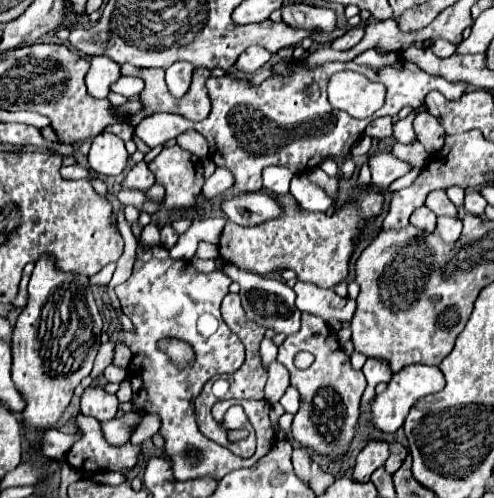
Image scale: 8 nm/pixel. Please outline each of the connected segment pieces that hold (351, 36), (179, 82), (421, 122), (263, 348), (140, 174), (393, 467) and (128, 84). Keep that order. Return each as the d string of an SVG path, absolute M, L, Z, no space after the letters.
M352 27L342 39L336 39L332 43L332 49L336 49L336 51L348 51L354 45L358 45L362 41L362 37L364 37L364 29L362 27Z
M178 61L165 70L165 80L174 97L182 97L188 91L192 81L192 71L194 71L194 65L186 61Z
M428 111L420 113L416 119L414 119L414 131L416 131L416 137L418 141L424 145L424 149L434 155L438 153L442 147L444 147L444 139L446 139L446 133L444 133L444 127L438 123L436 117L432 117Z
M268 331L266 333L266 337L264 337L264 341L262 341L262 345L260 345L260 355L262 355L262 363L264 363L264 367L268 367L270 365L270 361L274 361L276 359L276 343L272 341L272 331Z
M140 161L128 171L128 175L126 175L122 185L124 187L134 187L134 189L140 189L140 191L148 191L154 181L156 179L154 179L154 173L148 169L148 163Z
M392 443L392 445L390 445L390 457L388 457L388 461L384 463L384 469L386 469L388 473L396 473L396 471L400 469L400 465L404 463L406 455L408 455L408 451L406 451L400 443Z
M120 77L112 87L112 93L120 93L124 97L136 97L142 91L142 81L138 77Z

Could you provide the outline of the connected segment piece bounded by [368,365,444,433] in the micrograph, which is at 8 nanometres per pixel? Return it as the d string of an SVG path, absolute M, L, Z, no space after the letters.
M410 365L398 373L394 373L392 381L388 383L386 391L382 391L380 395L376 395L370 401L372 413L370 413L370 425L382 433L394 433L402 427L410 407L416 403L416 399L426 397L430 393L438 393L444 387L444 375L436 369L436 367L426 367L426 365Z

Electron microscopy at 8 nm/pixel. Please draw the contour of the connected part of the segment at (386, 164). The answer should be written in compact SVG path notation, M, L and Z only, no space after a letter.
M376 153L370 157L370 171L372 171L372 185L374 187L388 187L398 177L406 175L412 169L408 161L394 157L392 153Z

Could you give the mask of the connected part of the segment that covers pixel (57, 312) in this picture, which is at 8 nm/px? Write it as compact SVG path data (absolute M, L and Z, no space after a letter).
M42 255L36 265L34 273L28 283L28 303L18 315L14 333L12 333L12 381L16 383L18 391L26 399L26 409L22 411L24 425L26 425L26 439L34 443L38 439L40 429L52 427L58 417L68 407L74 387L92 371L102 335L102 315L96 305L90 279L86 275L74 275L68 271L60 271L56 261L50 255Z

